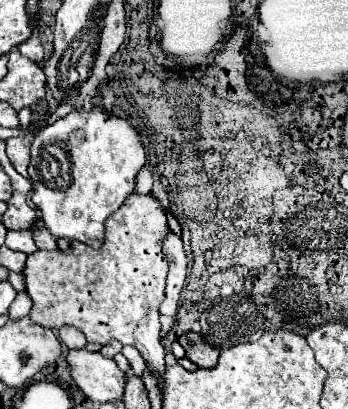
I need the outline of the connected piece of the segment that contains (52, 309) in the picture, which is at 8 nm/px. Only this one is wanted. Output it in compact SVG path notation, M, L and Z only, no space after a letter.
M129 194L123 202L123 206L105 220L105 240L99 250L85 248L81 242L71 242L69 252L49 252L49 250L37 250L29 254L27 268L25 268L25 282L27 292L33 300L31 308L31 320L47 326L51 330L59 330L61 326L77 326L83 330L87 342L101 342L107 344L109 340L117 338L122 345L135 346L141 356L145 358L147 366L153 374L161 376L165 374L165 352L161 344L161 322L159 322L159 304L163 302L165 292L165 276L169 270L169 264L163 254L163 240L169 232L167 226L167 214L159 200L151 194Z

